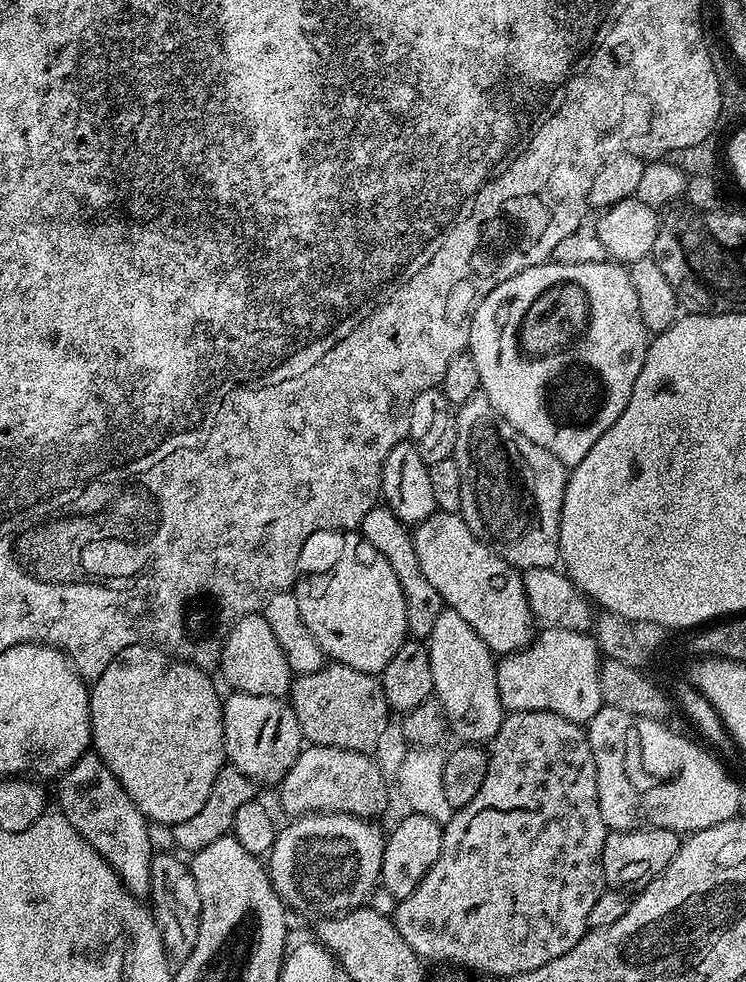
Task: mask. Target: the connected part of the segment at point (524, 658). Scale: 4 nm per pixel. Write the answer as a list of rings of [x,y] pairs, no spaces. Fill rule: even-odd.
[[[541,627],[525,648],[499,657],[496,676],[500,704],[508,712],[553,712],[581,726],[587,725],[588,720],[594,718],[594,714],[598,714],[600,708],[605,707],[600,685],[601,663],[602,653],[594,635],[588,632]]]

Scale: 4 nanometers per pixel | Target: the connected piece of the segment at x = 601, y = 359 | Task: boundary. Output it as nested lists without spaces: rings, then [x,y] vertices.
[[[555,262],[530,266],[530,270],[522,270],[514,274],[506,282],[494,286],[486,298],[474,310],[472,315],[472,325],[470,326],[470,338],[468,339],[467,351],[474,358],[474,366],[478,366],[478,378],[480,379],[480,392],[534,446],[542,446],[542,450],[550,450],[554,458],[558,458],[566,466],[575,466],[590,454],[590,446],[618,422],[618,414],[626,410],[626,402],[630,402],[634,382],[644,365],[644,359],[648,356],[648,345],[650,334],[644,329],[642,314],[638,311],[638,298],[634,294],[634,285],[628,277],[627,267],[616,262],[605,262],[603,264],[583,264],[582,266],[562,266]]]

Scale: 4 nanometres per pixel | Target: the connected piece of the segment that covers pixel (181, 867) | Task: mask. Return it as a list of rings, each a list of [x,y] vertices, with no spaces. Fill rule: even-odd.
[[[171,851],[156,852],[150,862],[151,907],[156,915],[156,925],[162,934],[164,948],[168,959],[179,962],[190,958],[190,950],[194,950],[194,942],[198,942],[198,926],[200,925],[200,899],[198,898],[198,882],[194,882],[194,874],[187,863],[179,860],[179,855]]]

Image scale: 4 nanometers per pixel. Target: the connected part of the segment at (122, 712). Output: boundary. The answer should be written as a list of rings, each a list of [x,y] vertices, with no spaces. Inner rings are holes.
[[[135,644],[119,652],[100,677],[91,681],[88,694],[91,747],[106,762],[110,774],[118,778],[122,790],[130,794],[140,813],[154,823],[174,825],[194,818],[206,798],[210,798],[218,770],[226,767],[224,706],[208,676],[211,675],[205,669],[187,660],[173,658],[150,644]]]

